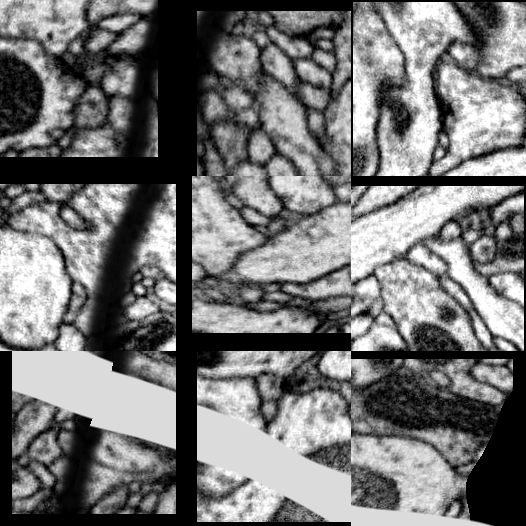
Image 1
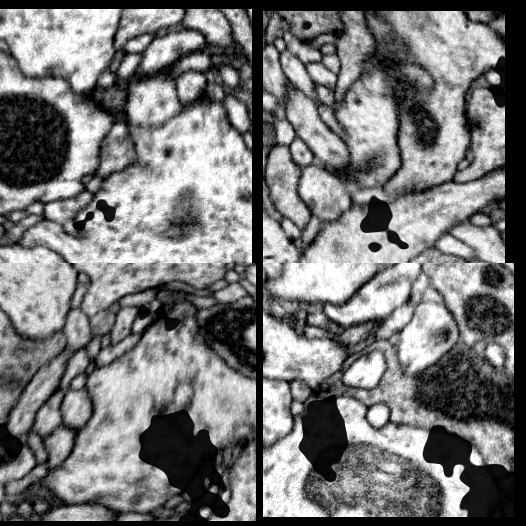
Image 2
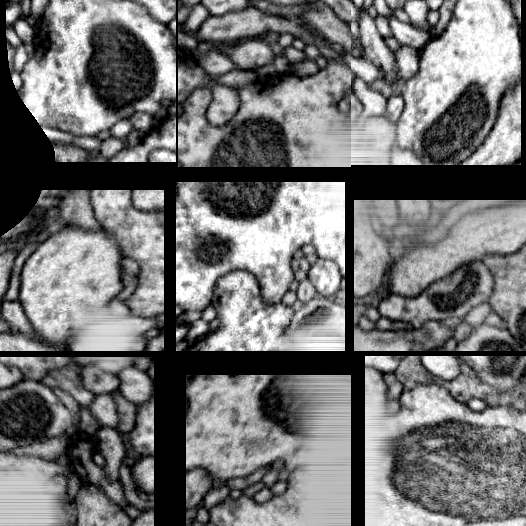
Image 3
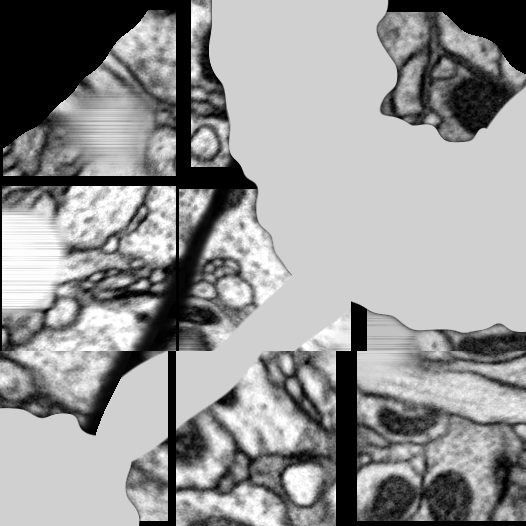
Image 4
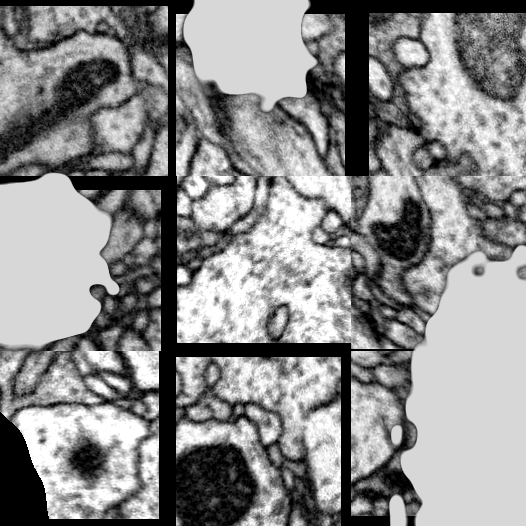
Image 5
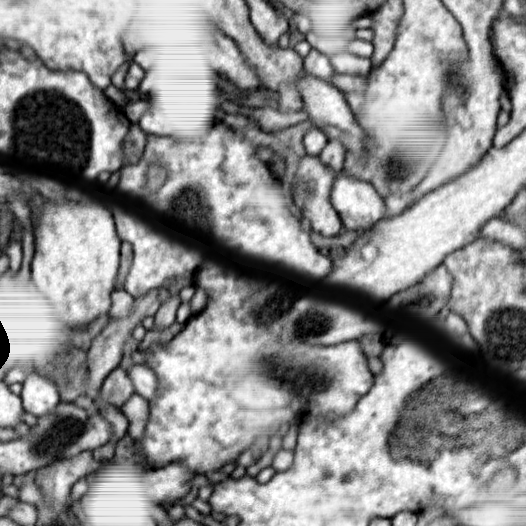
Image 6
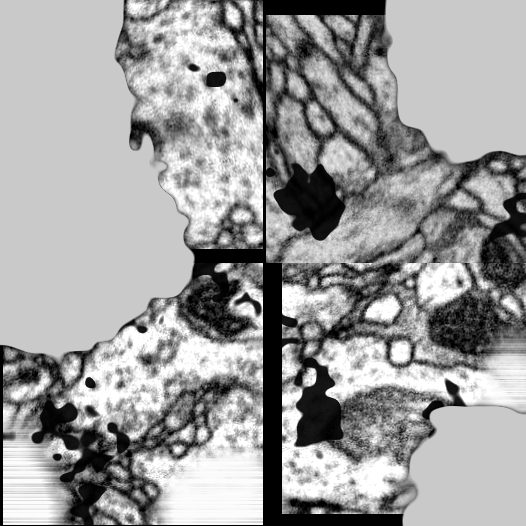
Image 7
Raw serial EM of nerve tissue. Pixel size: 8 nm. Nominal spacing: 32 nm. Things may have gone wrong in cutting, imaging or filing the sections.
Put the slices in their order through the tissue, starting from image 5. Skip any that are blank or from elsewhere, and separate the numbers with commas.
5, 7, 2, 1, 6, 4, 3

